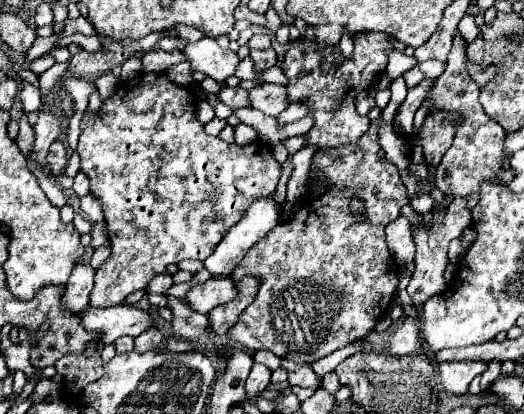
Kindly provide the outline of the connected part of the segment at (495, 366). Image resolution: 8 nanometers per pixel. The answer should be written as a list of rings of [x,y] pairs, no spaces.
[[[491,361],[487,371],[481,375],[481,391],[487,391],[487,387],[501,375],[501,363],[499,361]]]

